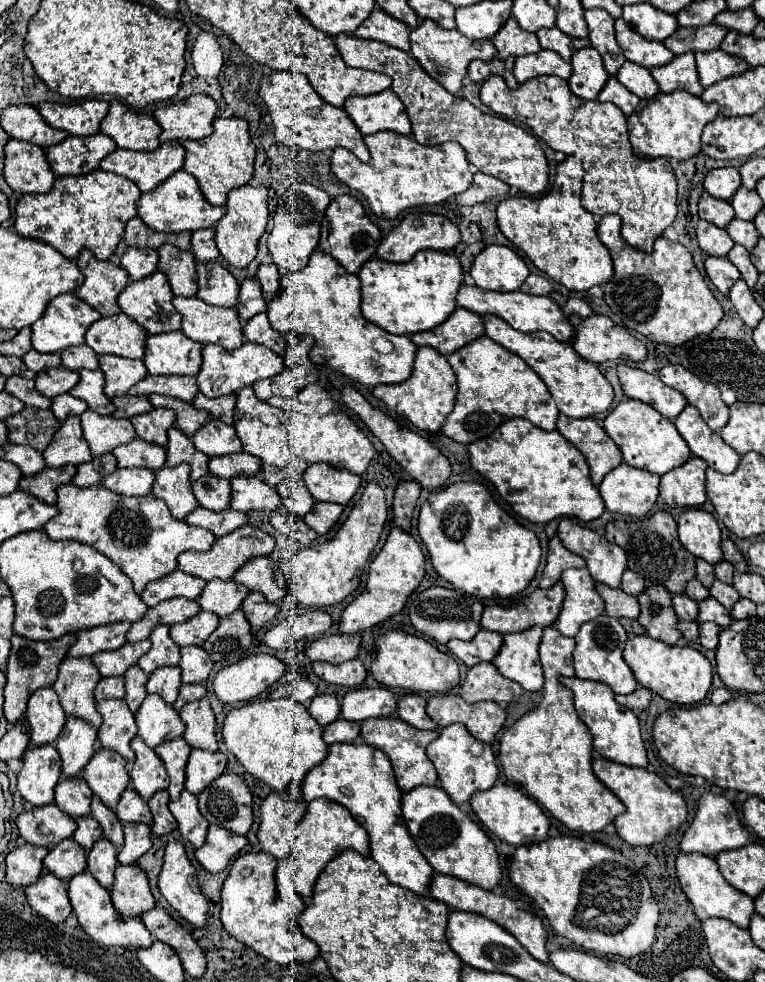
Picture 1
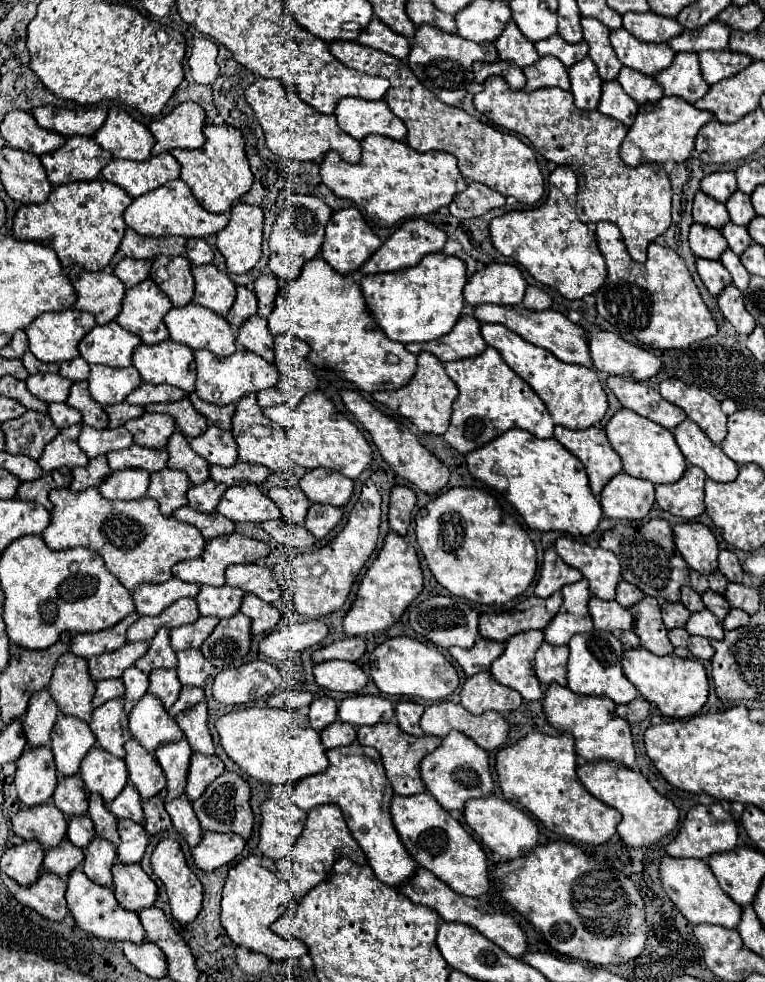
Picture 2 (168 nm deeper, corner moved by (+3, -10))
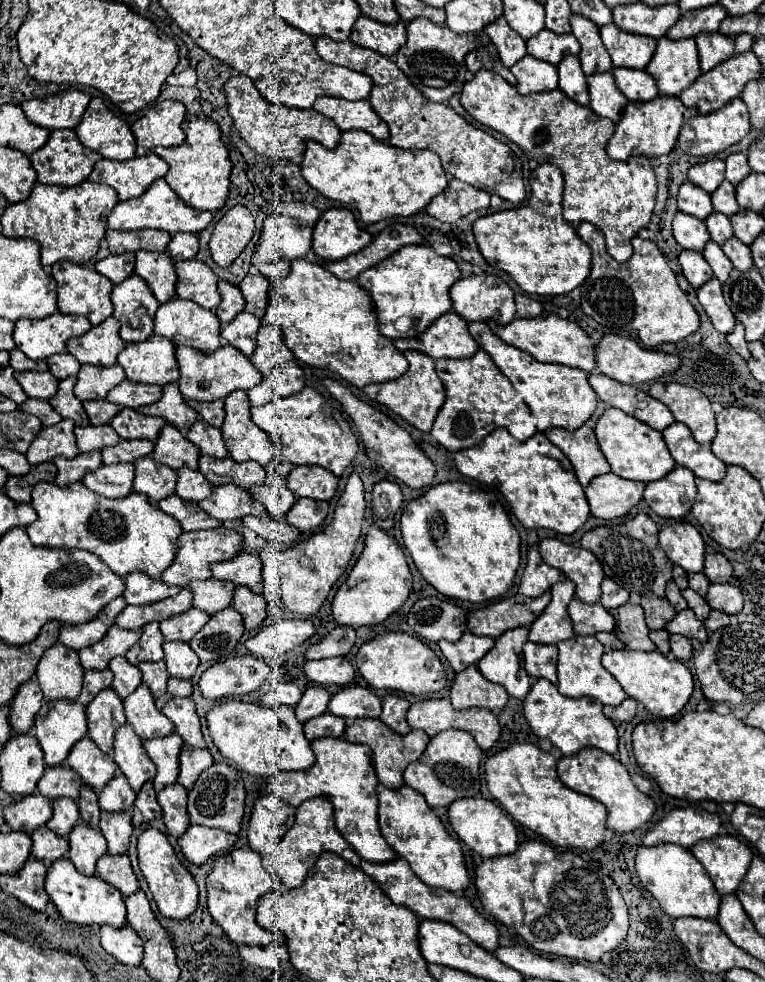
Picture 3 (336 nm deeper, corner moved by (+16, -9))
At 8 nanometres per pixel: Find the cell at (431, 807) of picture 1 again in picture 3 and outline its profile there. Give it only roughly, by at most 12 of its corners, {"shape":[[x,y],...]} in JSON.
{"shape":[[378,785],[386,843],[430,887],[470,877],[460,843],[402,785]]}

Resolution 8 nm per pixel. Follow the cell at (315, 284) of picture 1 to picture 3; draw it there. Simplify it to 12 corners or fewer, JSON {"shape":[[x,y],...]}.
{"shape":[[308,259],[273,281],[262,321],[300,361],[358,389],[404,353],[372,299]]}

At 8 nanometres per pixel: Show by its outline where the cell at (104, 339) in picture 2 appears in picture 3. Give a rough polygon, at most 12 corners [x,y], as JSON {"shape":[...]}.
{"shape":[[108,317],[68,341],[80,363],[110,367],[124,341]]}

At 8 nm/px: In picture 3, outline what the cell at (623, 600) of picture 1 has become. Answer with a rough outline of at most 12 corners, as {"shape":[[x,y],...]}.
{"shape":[[574,597],[568,605],[576,635],[614,631],[600,603]]}

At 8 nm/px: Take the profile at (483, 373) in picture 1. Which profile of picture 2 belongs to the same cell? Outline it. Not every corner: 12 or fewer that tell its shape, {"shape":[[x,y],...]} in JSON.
{"shape":[[495,348],[445,364],[461,454],[511,428],[553,436],[541,398]]}

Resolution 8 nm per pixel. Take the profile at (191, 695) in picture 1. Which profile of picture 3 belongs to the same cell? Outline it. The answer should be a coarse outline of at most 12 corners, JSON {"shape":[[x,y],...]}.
{"shape":[[168,679],[166,693],[156,699],[162,709],[174,697],[190,697],[192,685],[186,679]]}

